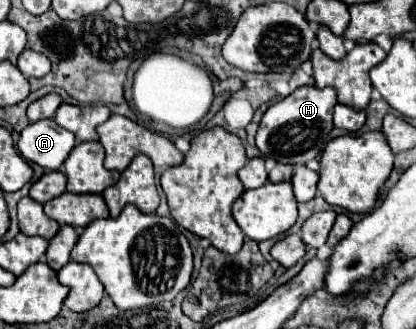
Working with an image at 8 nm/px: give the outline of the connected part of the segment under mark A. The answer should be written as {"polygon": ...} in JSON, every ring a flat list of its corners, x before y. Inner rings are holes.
{"polygon":[[53,118,49,120,39,120,39,122,33,122,29,124,23,132,21,132,21,138,19,138,19,152,21,156,27,160,27,162,33,162,33,164,39,164,41,168,45,170,59,170,65,162,65,158,69,156,69,152,73,150,75,146,75,138,73,134,69,134,69,130,63,130,61,126,57,126,57,122]]}

